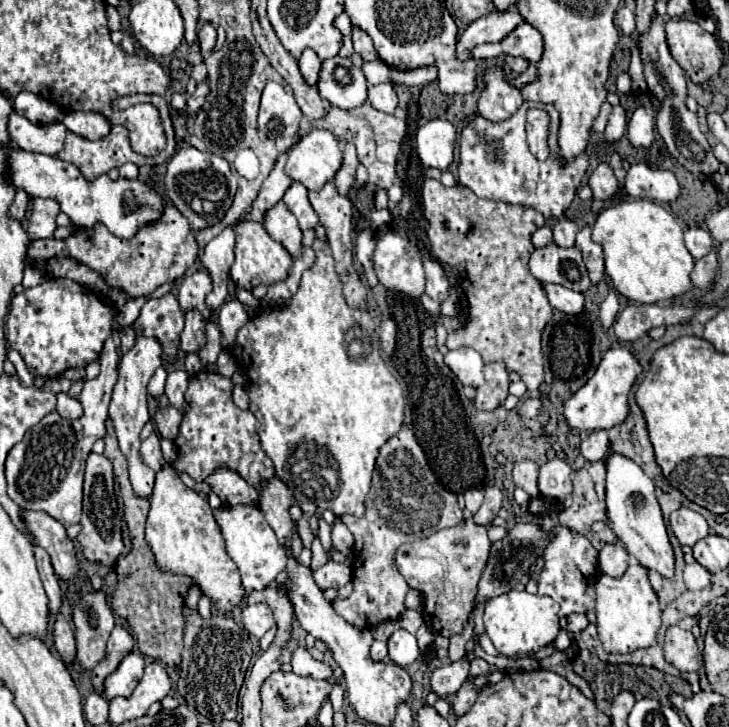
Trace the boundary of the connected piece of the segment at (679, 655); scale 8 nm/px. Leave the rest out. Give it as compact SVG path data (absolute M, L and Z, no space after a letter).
M670 626L664 640L666 662L670 662L680 672L696 672L700 668L700 652L694 634L680 626Z

